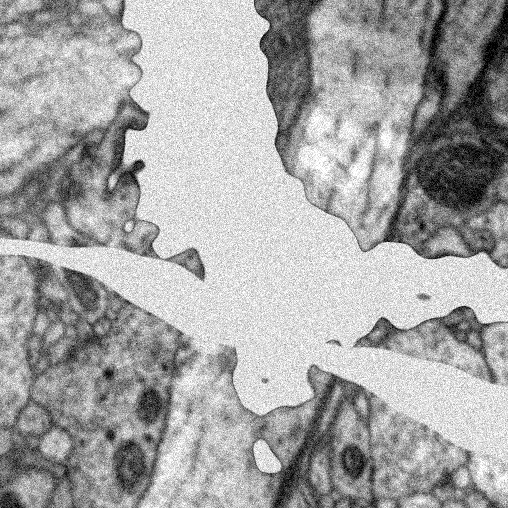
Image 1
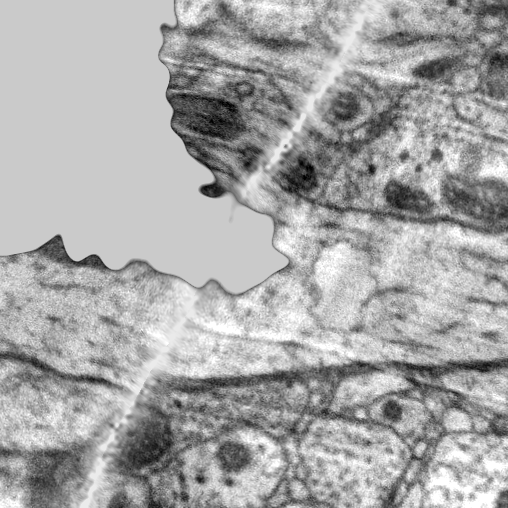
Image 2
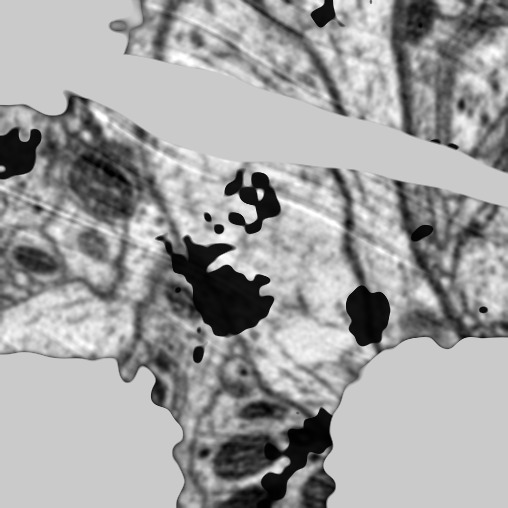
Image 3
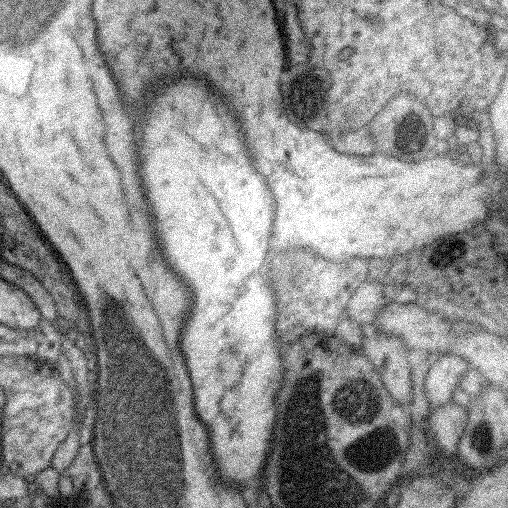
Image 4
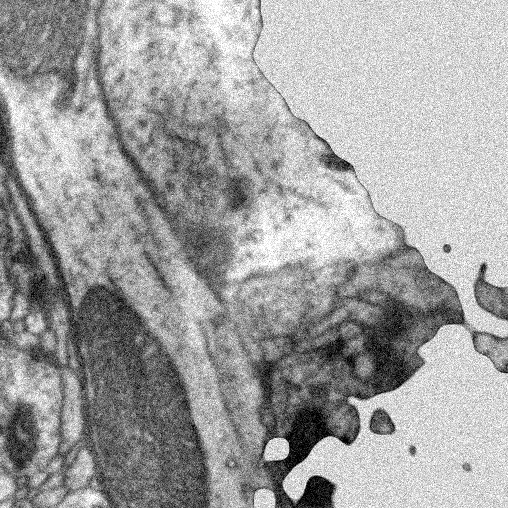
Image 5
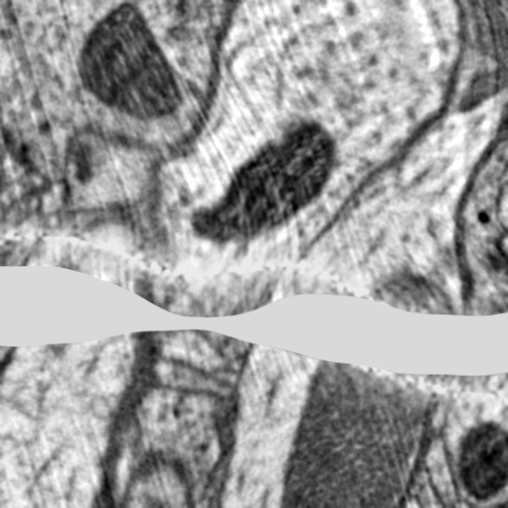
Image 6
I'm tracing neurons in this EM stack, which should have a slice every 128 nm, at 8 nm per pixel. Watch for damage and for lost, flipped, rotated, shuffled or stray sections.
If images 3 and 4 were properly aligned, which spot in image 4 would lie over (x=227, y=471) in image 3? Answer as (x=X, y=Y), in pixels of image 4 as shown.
(x=373, y=401)

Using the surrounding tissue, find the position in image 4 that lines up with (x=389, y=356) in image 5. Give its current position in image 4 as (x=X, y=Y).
(x=384, y=351)

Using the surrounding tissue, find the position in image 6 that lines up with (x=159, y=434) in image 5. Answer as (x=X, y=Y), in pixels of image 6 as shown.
(x=343, y=438)

